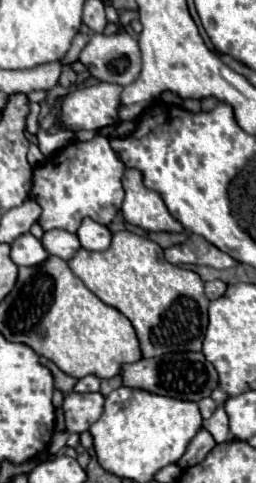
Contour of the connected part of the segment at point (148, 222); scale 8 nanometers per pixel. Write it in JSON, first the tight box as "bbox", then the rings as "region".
{"bbox":[122,169,184,233],"region":[[[126,169],[122,185],[126,191],[122,213],[128,223],[144,231],[184,233],[184,227],[170,215],[160,193],[144,185],[144,177],[138,169]]]}

